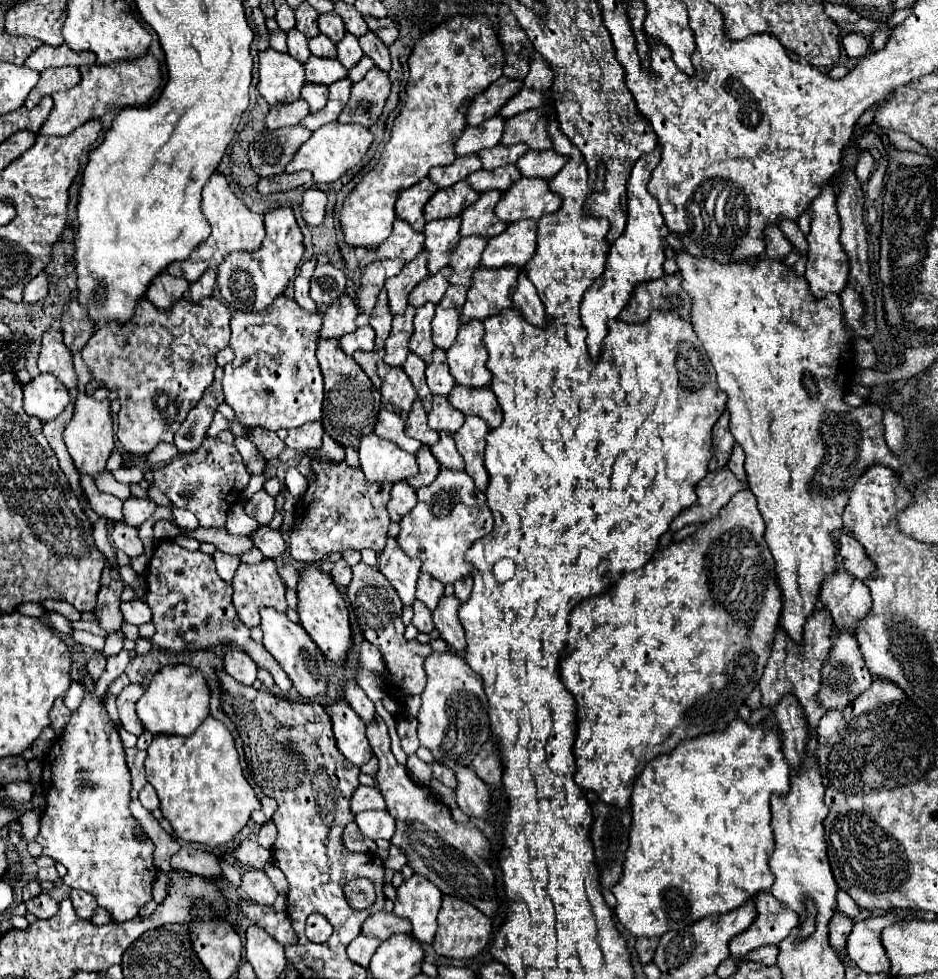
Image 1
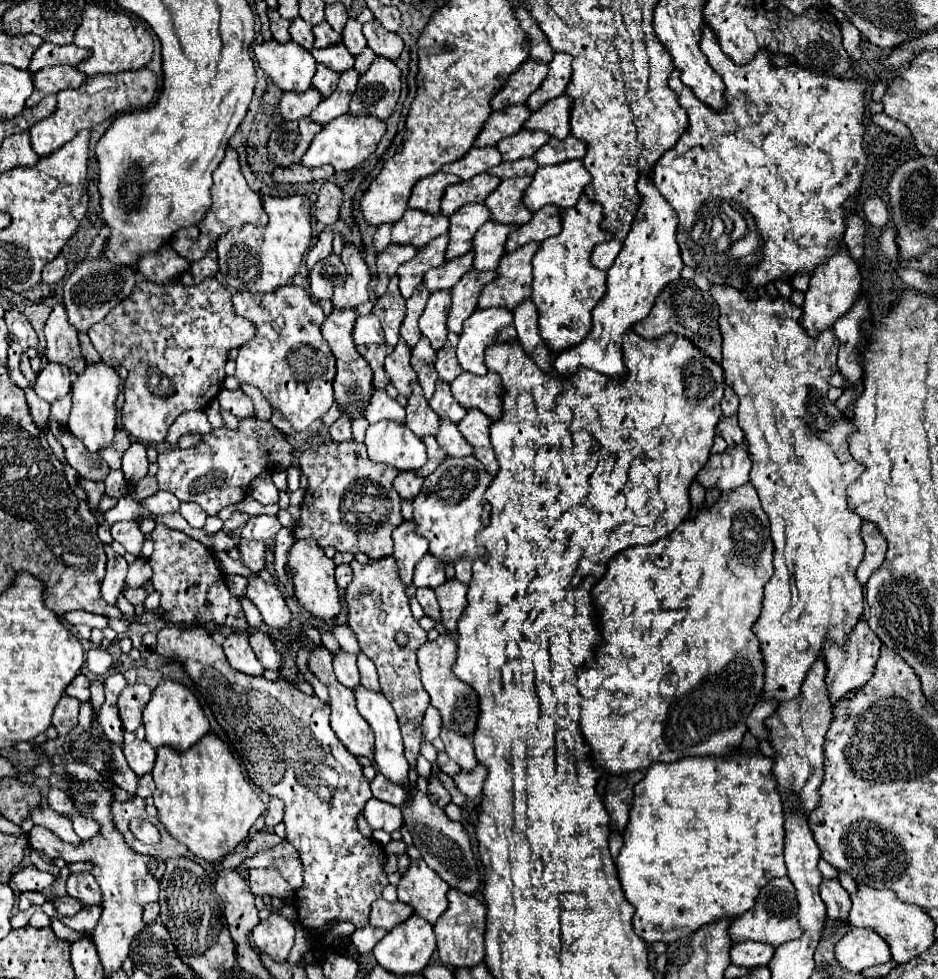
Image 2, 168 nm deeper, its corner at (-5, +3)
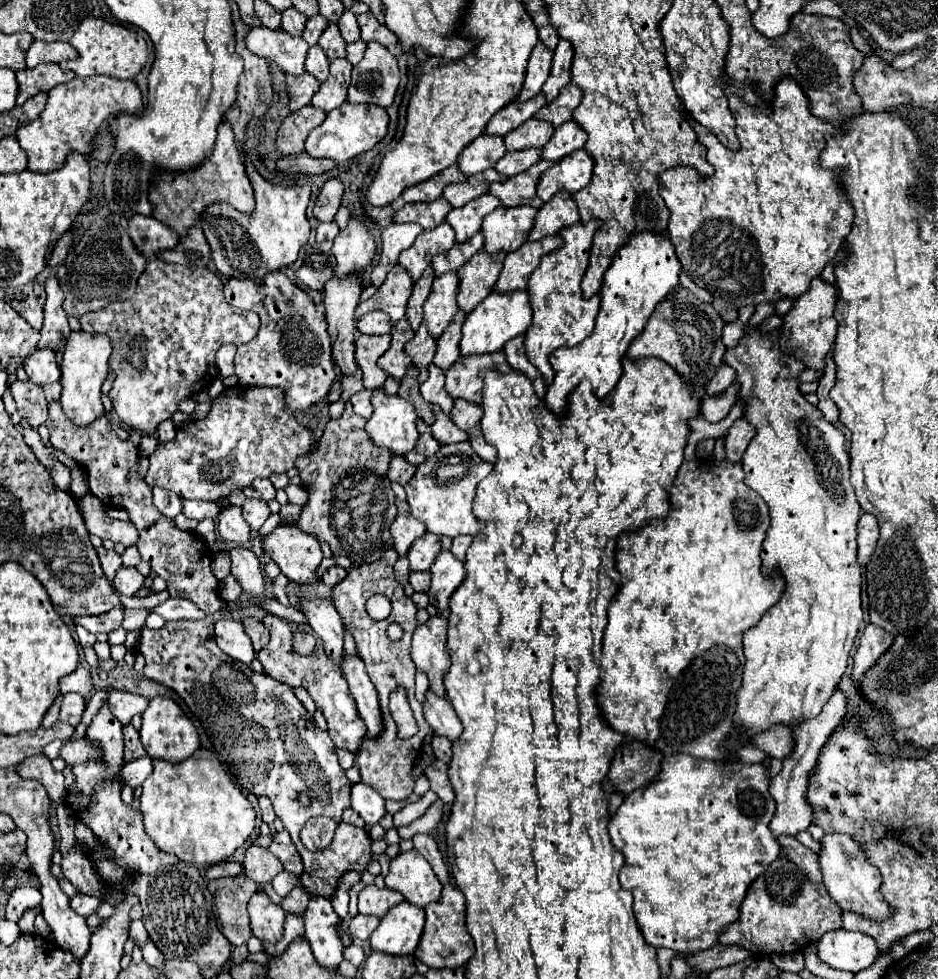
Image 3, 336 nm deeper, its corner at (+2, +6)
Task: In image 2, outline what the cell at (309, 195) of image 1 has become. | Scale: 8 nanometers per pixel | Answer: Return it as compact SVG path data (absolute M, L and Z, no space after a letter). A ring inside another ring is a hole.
M325 182L319 190L319 198L315 204L317 220L325 226L335 224L339 220L341 204L343 204L343 190L333 182Z

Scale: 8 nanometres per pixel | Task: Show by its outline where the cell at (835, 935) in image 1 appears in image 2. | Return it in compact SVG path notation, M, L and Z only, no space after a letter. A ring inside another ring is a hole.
M823 878L819 884L819 896L827 906L827 916L847 920L847 908L851 906L849 892L839 884L839 880Z

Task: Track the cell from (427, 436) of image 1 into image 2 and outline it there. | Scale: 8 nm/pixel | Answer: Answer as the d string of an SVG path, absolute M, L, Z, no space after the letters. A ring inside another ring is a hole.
M413 382L413 394L407 400L407 420L405 424L419 436L427 436L427 434L437 434L439 432L439 416L431 410L431 406L427 404L425 396L423 396L423 388L419 386L419 382Z

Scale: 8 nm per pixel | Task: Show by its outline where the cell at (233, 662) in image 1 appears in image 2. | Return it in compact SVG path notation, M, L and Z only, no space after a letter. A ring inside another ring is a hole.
M239 632L239 634L227 636L223 640L223 650L225 650L225 656L227 656L229 664L235 670L251 674L251 676L263 676L263 666L257 660L257 656L255 656L255 652L253 652L253 648L249 644L247 634Z

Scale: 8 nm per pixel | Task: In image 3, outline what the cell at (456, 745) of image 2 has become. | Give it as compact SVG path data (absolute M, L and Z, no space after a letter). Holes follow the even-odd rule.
M426 693L426 703L424 703L424 719L428 721L428 725L432 727L432 731L440 737L450 739L452 743L458 741L460 733L462 733L462 723L456 717L456 711L452 709L452 705L442 699L436 697L434 693Z

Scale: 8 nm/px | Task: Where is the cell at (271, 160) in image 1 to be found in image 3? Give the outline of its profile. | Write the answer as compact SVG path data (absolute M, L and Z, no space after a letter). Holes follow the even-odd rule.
M312 105L302 107L294 113L290 113L278 131L276 139L276 149L282 155L296 155L304 151L304 141L308 133L318 127L326 119L326 113L320 109L314 109Z

